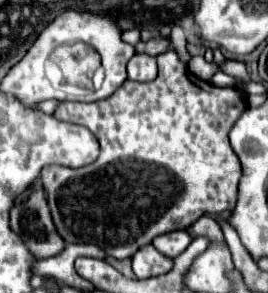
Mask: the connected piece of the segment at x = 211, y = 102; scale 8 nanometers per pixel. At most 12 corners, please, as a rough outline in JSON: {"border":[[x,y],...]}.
{"border":[[174,50],[62,102],[100,156],[46,166],[64,244],[124,260],[234,210],[236,88]]}

